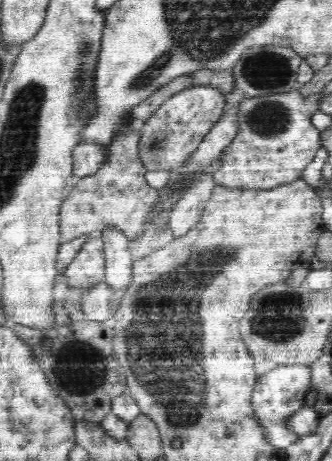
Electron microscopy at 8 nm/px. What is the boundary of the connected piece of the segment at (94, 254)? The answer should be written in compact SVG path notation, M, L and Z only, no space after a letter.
M102 233L88 236L66 268L67 286L76 290L75 296L84 288L102 282L105 266L104 243Z

